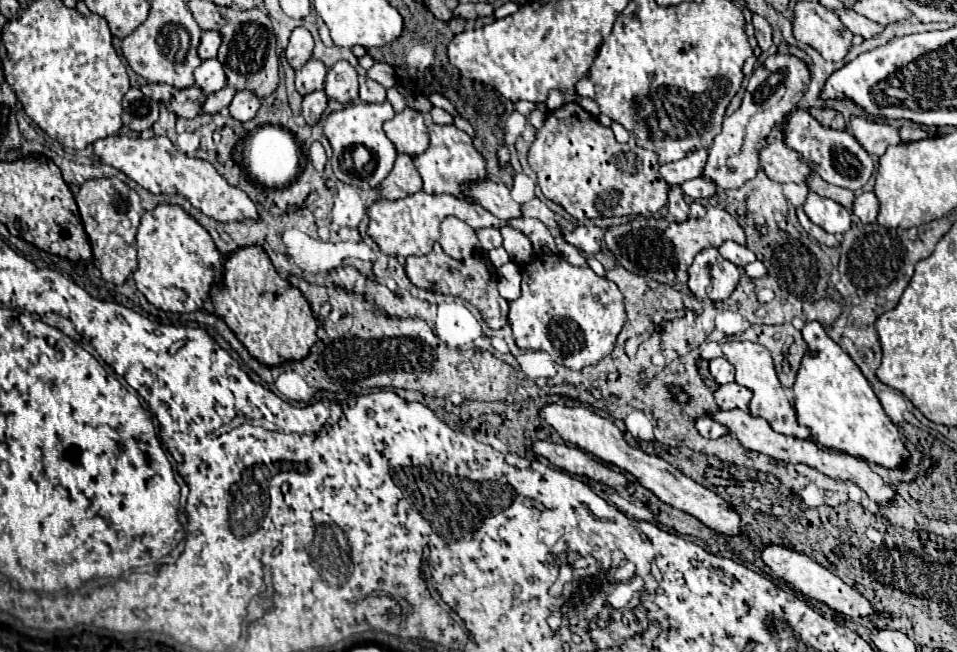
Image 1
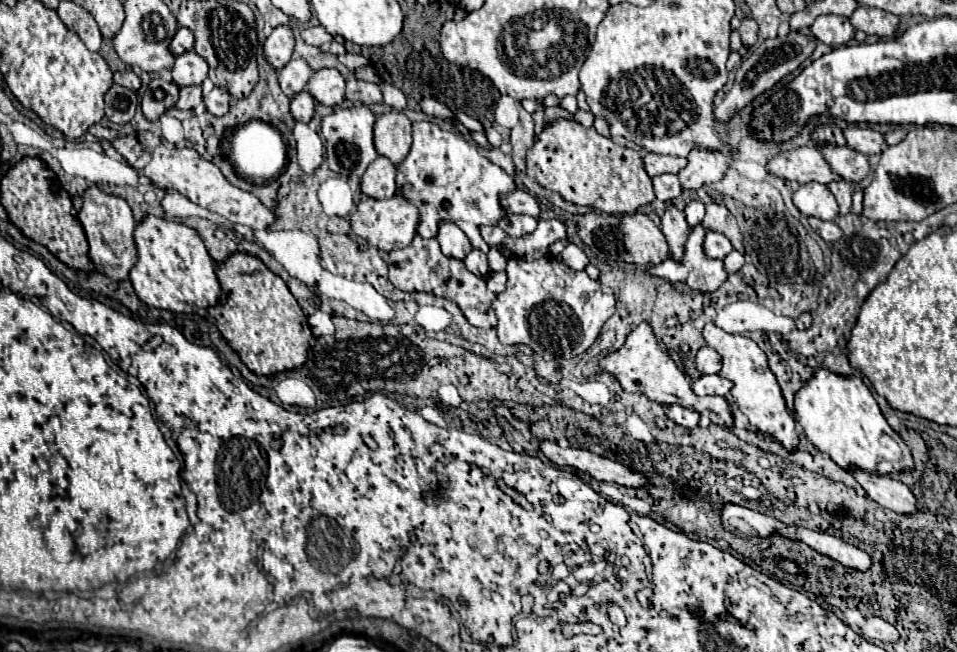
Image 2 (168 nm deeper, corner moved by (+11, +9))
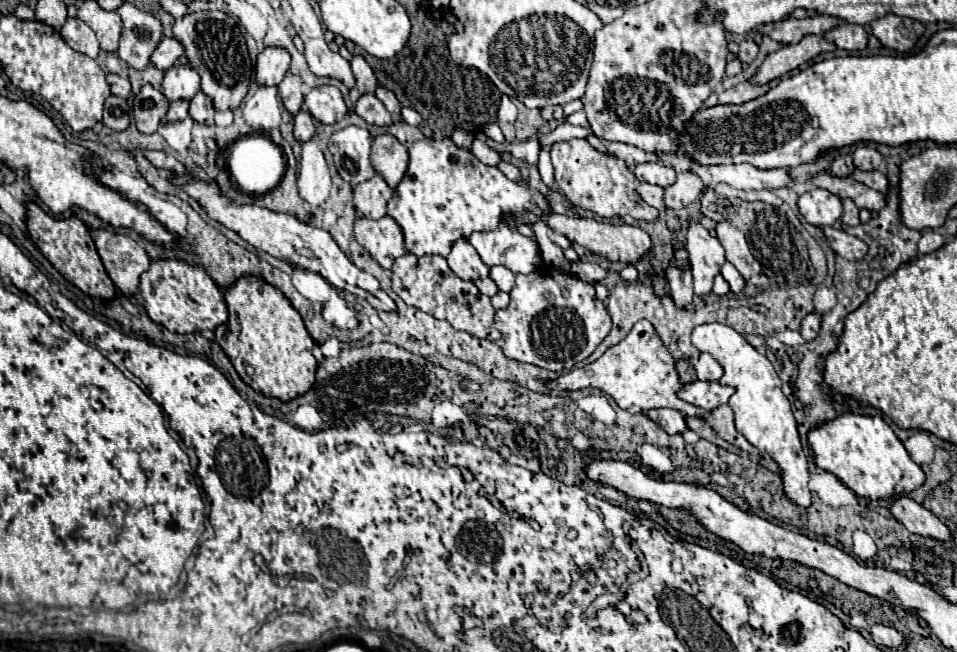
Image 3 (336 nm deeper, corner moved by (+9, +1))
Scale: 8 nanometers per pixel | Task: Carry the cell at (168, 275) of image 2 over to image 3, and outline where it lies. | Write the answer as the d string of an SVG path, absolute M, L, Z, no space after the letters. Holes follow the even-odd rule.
M179 259L151 261L149 271L141 277L141 297L151 321L163 325L171 333L213 331L227 321L227 305L221 289L201 267L191 267Z

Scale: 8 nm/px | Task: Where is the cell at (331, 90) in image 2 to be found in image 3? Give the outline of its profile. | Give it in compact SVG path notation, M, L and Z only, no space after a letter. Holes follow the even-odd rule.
M321 85L311 89L305 95L305 107L313 119L327 125L337 123L347 115L347 105L343 101L343 95L333 85Z

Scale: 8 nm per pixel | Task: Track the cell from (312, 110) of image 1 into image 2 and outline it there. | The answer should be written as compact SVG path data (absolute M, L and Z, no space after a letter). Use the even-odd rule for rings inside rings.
M301 91L291 99L291 115L295 117L295 121L309 123L309 119L313 117L313 107L315 107L315 99L307 91Z

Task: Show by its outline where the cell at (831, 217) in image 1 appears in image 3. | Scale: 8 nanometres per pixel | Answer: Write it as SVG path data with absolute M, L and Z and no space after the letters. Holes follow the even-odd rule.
M827 189L807 191L805 195L799 197L797 205L799 205L799 211L805 217L805 221L811 225L817 225L817 227L833 225L843 213L841 199L833 193L829 193Z

